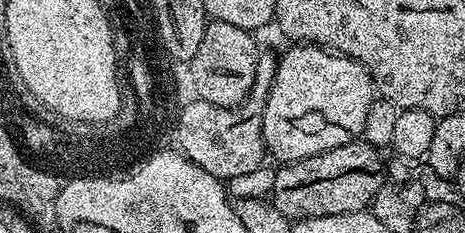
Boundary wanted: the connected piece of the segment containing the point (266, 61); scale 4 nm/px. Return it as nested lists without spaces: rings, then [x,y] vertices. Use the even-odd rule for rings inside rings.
[[[263,51],[258,58],[254,85],[246,99],[234,108],[221,108],[207,100],[192,100],[181,105],[176,123],[176,144],[182,155],[200,166],[218,180],[229,182],[240,174],[252,174],[263,167],[262,156],[267,155],[266,143],[262,140],[262,107],[278,69],[278,56]]]

